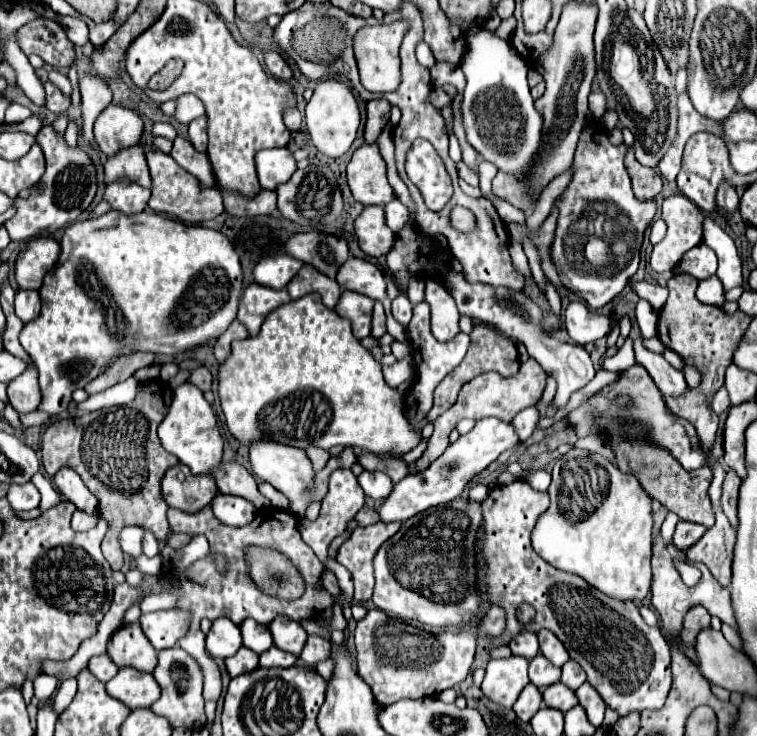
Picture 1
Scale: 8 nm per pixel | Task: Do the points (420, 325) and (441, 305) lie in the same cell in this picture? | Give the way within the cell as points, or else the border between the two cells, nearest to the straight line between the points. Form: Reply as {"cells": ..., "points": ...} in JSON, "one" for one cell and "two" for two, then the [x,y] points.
{"cells":"two","points":[[425,300],[431,309],[432,335],[439,342],[447,343],[461,332]]}

